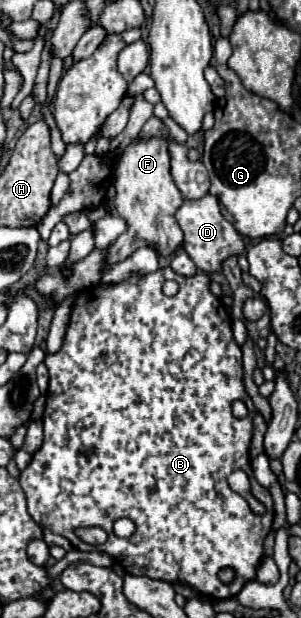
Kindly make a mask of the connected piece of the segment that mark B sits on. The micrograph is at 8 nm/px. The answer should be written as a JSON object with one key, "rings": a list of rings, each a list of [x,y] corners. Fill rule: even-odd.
{"rings":[[[160,268],[152,274],[132,274],[130,278],[122,280],[122,282],[110,284],[110,288],[88,288],[88,290],[80,290],[76,294],[76,300],[72,304],[72,314],[68,320],[68,328],[66,328],[66,334],[62,340],[62,348],[56,354],[48,354],[44,360],[44,364],[50,372],[50,386],[48,386],[46,406],[44,406],[44,416],[42,416],[44,444],[32,456],[26,470],[20,472],[20,486],[26,492],[28,514],[34,518],[34,522],[38,522],[40,526],[48,528],[54,534],[68,538],[76,550],[106,552],[106,554],[114,556],[114,560],[128,574],[148,576],[148,578],[164,580],[170,584],[186,584],[186,586],[194,588],[196,594],[208,598],[210,602],[218,602],[218,600],[234,598],[246,582],[256,578],[256,570],[264,556],[264,538],[272,530],[274,506],[272,506],[270,492],[266,488],[262,488],[256,482],[256,478],[252,476],[248,448],[250,448],[250,440],[252,440],[252,416],[256,414],[256,408],[254,408],[252,400],[248,398],[244,384],[242,384],[242,350],[234,342],[234,336],[232,336],[232,318],[226,314],[226,308],[220,302],[220,298],[216,298],[210,292],[208,284],[210,284],[210,278],[202,272],[198,272],[192,278],[186,278],[186,276],[178,276],[172,268]],[[164,280],[178,280],[180,294],[166,298],[162,294]],[[236,400],[242,400],[248,406],[246,418],[234,418],[232,402],[236,402]],[[234,470],[244,470],[248,474],[250,484],[252,484],[252,494],[268,508],[266,516],[256,516],[252,510],[248,510],[248,502],[240,494],[230,490],[226,478]],[[118,518],[130,518],[136,524],[136,532],[130,538],[118,538],[112,532],[112,524]],[[78,526],[100,526],[108,532],[108,540],[102,546],[90,546],[76,536],[74,530]],[[226,566],[236,570],[236,580],[230,586],[222,584],[216,574],[220,568],[226,568]]]}

